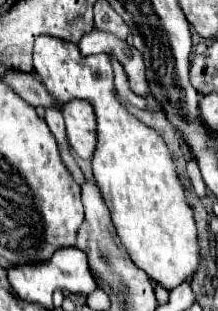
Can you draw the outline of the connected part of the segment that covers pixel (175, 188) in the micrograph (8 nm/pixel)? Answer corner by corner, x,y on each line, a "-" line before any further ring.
41,35
35,41
33,63
41,83
59,105
73,99
85,99
93,105
97,117
97,147
91,161
93,177
133,263
165,289
191,279
199,263
193,211
163,139
119,101
109,57
85,57
75,43

